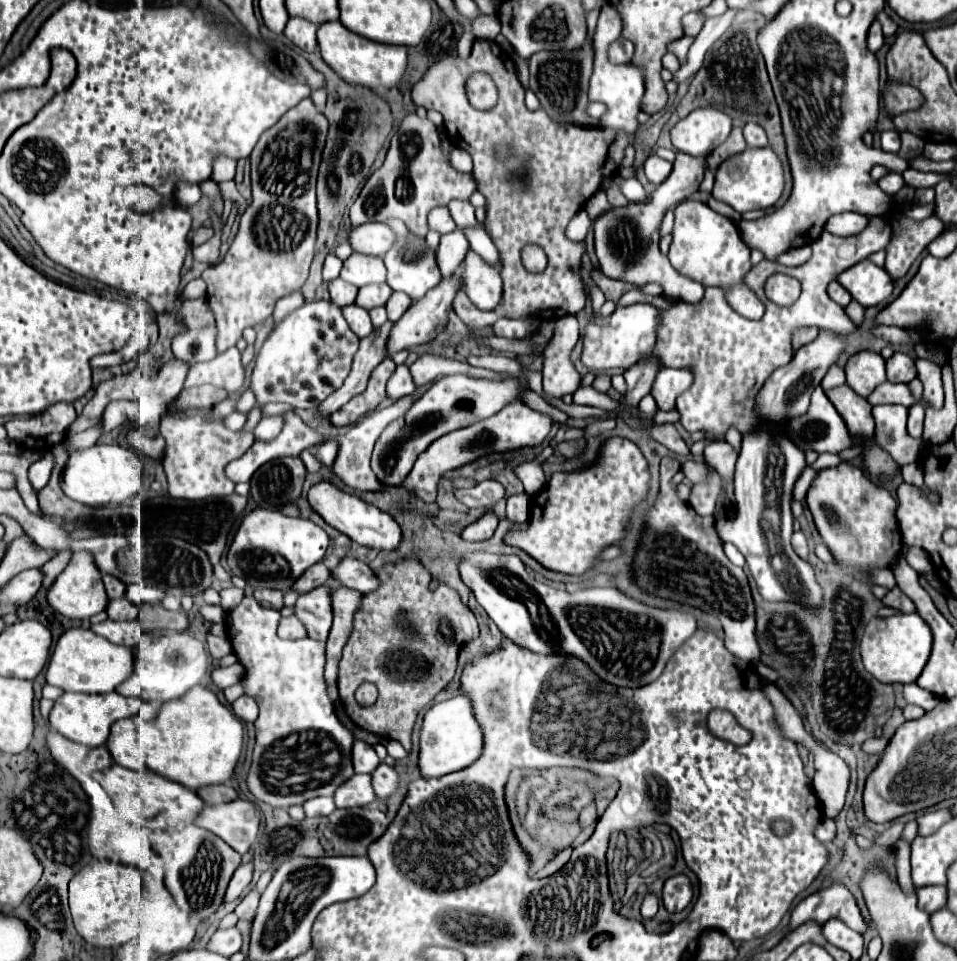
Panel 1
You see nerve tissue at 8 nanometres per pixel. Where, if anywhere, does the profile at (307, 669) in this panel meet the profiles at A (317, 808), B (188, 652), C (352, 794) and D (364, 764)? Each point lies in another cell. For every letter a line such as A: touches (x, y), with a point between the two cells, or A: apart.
A: touches (314, 797)
B: apart
C: touches (344, 783)
D: touches (352, 757)

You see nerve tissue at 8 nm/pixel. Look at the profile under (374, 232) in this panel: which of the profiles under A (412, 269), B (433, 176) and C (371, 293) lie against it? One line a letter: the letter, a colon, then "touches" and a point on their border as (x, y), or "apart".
A: touches (392, 247)
B: touches (366, 223)
C: apart

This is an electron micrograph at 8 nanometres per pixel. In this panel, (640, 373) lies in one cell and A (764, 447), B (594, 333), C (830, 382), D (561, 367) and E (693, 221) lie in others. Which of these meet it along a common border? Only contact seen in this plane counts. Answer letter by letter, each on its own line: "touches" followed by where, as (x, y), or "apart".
A: apart
B: touches (632, 365)
C: apart
D: apart
E: apart

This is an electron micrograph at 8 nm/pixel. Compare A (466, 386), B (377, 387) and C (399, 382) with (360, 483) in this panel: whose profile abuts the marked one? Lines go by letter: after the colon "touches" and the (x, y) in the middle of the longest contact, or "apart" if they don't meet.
A: touches (378, 438)
B: touches (361, 417)
C: touches (403, 396)

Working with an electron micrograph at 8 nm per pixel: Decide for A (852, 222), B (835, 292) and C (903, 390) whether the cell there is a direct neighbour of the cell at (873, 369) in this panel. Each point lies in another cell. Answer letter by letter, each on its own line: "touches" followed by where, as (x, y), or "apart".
A: apart
B: apart
C: touches (876, 387)

